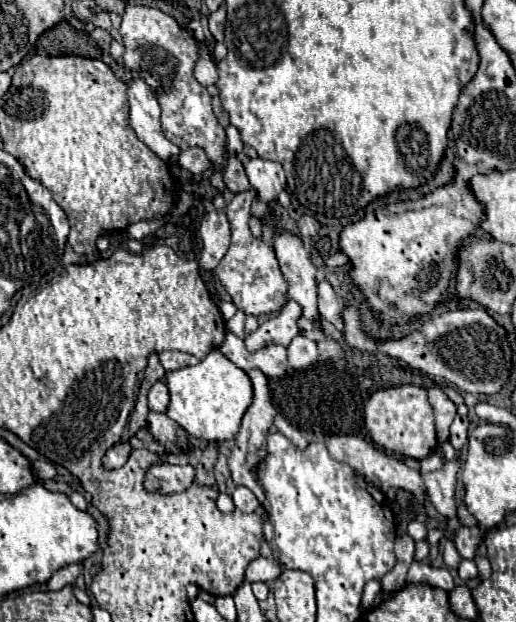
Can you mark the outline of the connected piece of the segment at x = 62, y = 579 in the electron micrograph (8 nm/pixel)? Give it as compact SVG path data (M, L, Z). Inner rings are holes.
M80 563L66 565L66 567L62 567L60 571L56 571L56 573L52 575L52 579L48 581L48 587L50 587L52 591L58 591L58 589L74 583L74 579L76 579L80 573L82 573L82 565L80 565Z

